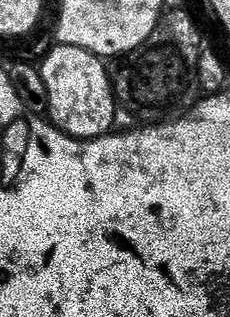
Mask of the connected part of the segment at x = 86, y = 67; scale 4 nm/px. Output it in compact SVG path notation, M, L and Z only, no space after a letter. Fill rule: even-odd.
M56 44L38 67L48 95L47 115L60 131L76 140L93 140L113 131L118 101L105 61L85 48Z

